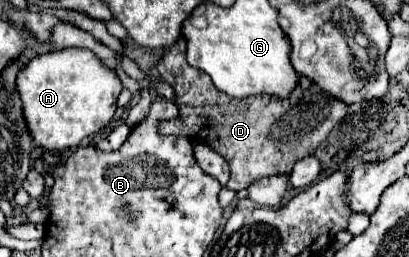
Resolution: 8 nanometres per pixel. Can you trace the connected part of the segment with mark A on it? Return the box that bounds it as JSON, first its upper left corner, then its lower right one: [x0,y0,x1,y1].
[16,48,122,152]

